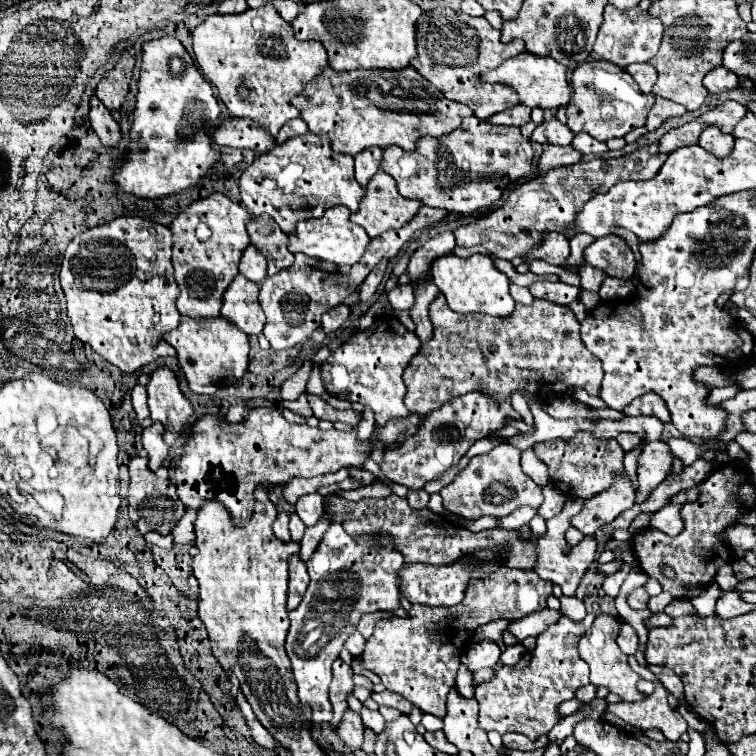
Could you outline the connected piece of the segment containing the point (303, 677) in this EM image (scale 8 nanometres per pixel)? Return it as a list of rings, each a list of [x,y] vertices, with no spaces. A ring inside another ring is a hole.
[[[331,524],[325,532],[321,544],[313,552],[307,562],[307,570],[311,576],[309,588],[297,610],[289,612],[291,628],[287,634],[287,656],[293,664],[293,674],[299,686],[299,700],[309,704],[313,710],[331,710],[329,704],[329,680],[331,680],[331,664],[339,658],[339,652],[345,640],[355,632],[357,622],[367,612],[377,610],[395,610],[399,608],[399,588],[397,588],[397,570],[403,566],[401,554],[393,552],[389,544],[373,548],[373,540],[355,540],[347,532],[343,532],[341,524]]]

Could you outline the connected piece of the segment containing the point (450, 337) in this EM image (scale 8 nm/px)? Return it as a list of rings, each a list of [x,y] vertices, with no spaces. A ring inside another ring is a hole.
[[[437,294],[437,298],[430,305],[429,317],[433,325],[433,338],[431,342],[425,342],[421,346],[419,354],[403,372],[403,380],[407,384],[405,406],[409,408],[409,412],[427,414],[433,408],[441,408],[445,400],[473,390],[493,392],[493,396],[511,396],[515,390],[519,390],[525,398],[545,402],[553,394],[567,394],[575,388],[585,388],[591,396],[597,396],[597,388],[601,388],[601,362],[585,348],[579,336],[579,322],[567,306],[549,304],[549,300],[533,300],[529,306],[517,302],[513,314],[509,316],[465,318],[449,308],[445,296]]]

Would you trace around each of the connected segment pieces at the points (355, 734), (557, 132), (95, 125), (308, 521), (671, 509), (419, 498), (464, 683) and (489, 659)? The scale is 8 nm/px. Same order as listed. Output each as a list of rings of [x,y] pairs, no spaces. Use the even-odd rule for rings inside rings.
[[[347,708],[343,718],[341,718],[341,722],[337,724],[337,734],[347,746],[359,748],[363,744],[363,722],[361,722],[361,716],[355,714],[351,708]]]
[[[551,118],[549,122],[543,122],[539,124],[535,130],[533,130],[533,136],[531,140],[543,144],[543,146],[549,146],[549,144],[559,144],[559,146],[567,146],[571,144],[575,138],[575,134],[571,132],[569,126],[561,124],[557,118]]]
[[[97,96],[91,98],[89,120],[91,120],[91,128],[93,128],[95,134],[101,138],[103,146],[107,146],[107,148],[119,146],[121,128],[119,128],[119,124],[113,120],[111,112],[97,100]]]
[[[313,492],[309,496],[299,498],[295,504],[295,512],[303,520],[305,526],[317,524],[317,520],[323,516],[323,496]]]
[[[669,504],[669,506],[653,512],[647,528],[665,532],[667,536],[677,536],[685,528],[683,520],[681,520],[681,514],[679,514],[681,508],[683,508],[683,504]]]
[[[423,489],[409,490],[407,494],[407,501],[412,508],[417,510],[427,507],[430,495]]]
[[[459,668],[459,672],[457,672],[457,682],[455,682],[455,688],[457,688],[457,692],[459,692],[463,698],[473,698],[471,680],[473,680],[473,674],[471,674],[471,672],[465,672],[465,668]]]
[[[493,640],[469,642],[469,646],[465,646],[465,652],[461,654],[461,664],[465,664],[471,672],[475,672],[479,668],[495,666],[499,656],[501,656],[501,650]]]

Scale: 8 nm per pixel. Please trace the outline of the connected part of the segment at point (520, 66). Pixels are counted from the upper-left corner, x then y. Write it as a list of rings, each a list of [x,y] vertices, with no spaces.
[[[523,52],[507,62],[503,62],[499,68],[485,70],[477,76],[477,82],[499,82],[509,88],[513,88],[519,96],[519,104],[525,104],[529,108],[549,108],[557,110],[561,106],[567,106],[571,100],[571,88],[567,82],[567,66],[557,62],[551,56],[533,56],[529,52]]]

